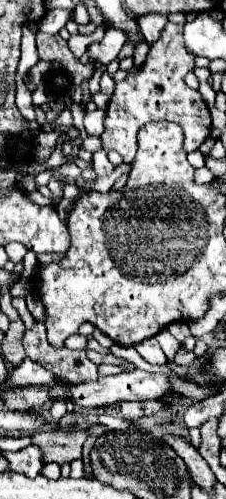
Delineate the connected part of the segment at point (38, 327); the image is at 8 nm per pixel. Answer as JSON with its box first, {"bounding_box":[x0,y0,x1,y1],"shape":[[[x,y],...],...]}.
{"bounding_box":[25,324,97,384],"shape":[[[35,324],[25,332],[25,352],[31,360],[43,364],[47,370],[57,374],[61,380],[81,384],[85,380],[97,380],[97,366],[85,356],[83,350],[69,350],[65,346],[51,346],[47,342],[47,330],[43,324]]]}

